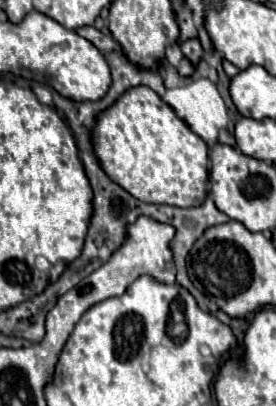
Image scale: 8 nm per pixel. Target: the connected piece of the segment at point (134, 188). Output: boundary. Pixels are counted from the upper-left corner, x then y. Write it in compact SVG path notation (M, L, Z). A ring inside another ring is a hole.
M148 86L130 88L98 116L94 150L104 172L142 202L192 208L206 200L208 146Z

